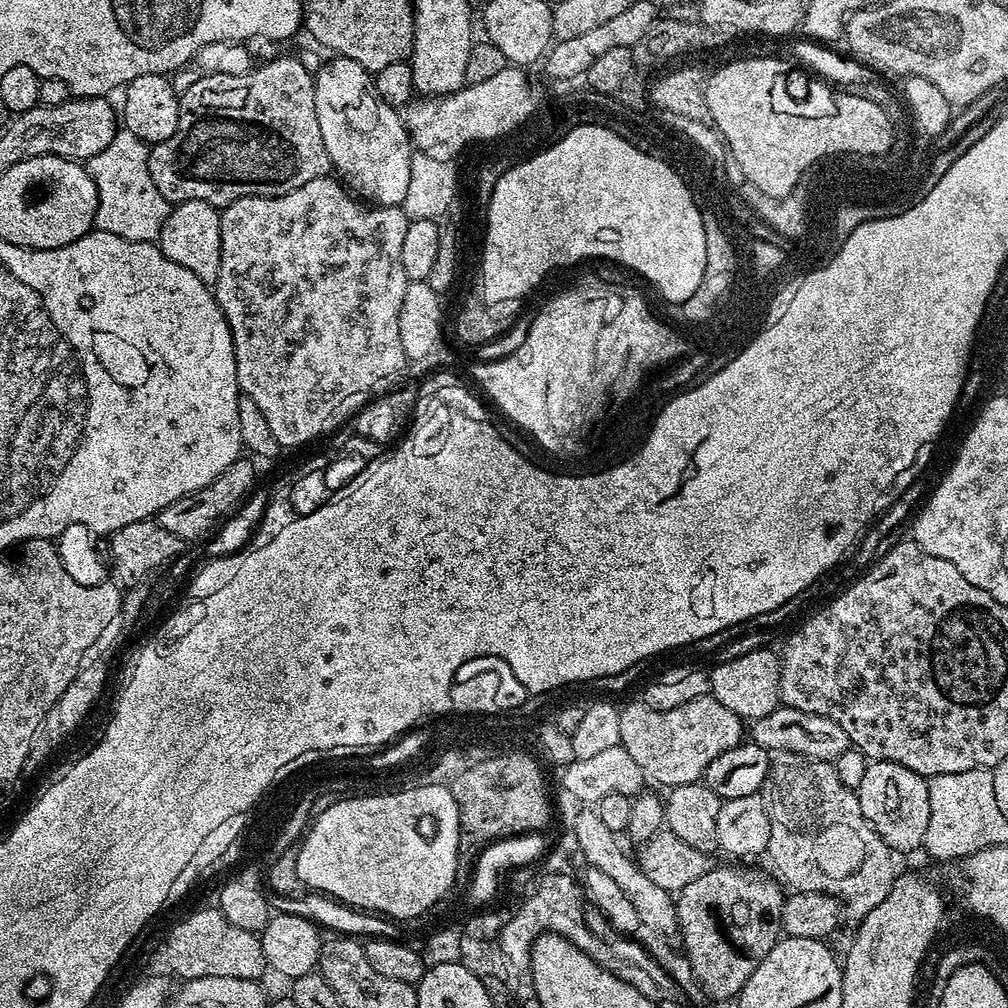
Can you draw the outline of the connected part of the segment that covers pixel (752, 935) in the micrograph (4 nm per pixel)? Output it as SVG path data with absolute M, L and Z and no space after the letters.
M713 866L675 897L678 939L684 943L688 964L701 990L710 999L731 1001L739 997L758 962L762 962L781 939L777 917L784 905L785 893L780 892L781 885L773 880L755 876L744 868Z

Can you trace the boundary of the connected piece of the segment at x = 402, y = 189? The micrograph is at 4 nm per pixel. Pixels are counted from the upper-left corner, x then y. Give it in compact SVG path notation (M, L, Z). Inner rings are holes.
M336 56L329 64L322 65L320 73L317 71L314 79L316 81L314 106L318 110L318 127L322 129L322 142L326 142L326 154L330 154L333 169L337 173L341 172L339 175L342 177L343 183L357 197L381 208L394 208L403 205L406 190L409 189L414 145L408 139L408 132L404 128L401 113L395 108L381 104L375 98L369 99L368 108L356 108L364 100L364 91L367 88L369 91L370 73L362 66L358 66L358 62L345 56Z

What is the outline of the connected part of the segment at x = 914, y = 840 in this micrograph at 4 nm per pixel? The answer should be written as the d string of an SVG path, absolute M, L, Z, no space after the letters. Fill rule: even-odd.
M871 761L862 774L862 782L855 789L862 814L893 853L919 849L926 838L926 825L930 823L930 790L928 780L914 770L906 770L898 762Z

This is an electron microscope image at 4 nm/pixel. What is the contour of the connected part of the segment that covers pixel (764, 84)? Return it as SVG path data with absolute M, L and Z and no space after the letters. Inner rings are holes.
M776 56L736 60L733 64L722 65L713 76L711 73L704 85L711 123L722 137L735 167L740 168L747 180L762 190L762 194L771 196L789 195L804 172L818 162L822 154L832 153L833 150L875 153L882 146L894 144L892 120L882 105L864 96L851 96L848 90L833 90L823 79L813 79L803 67L788 60L779 60Z

